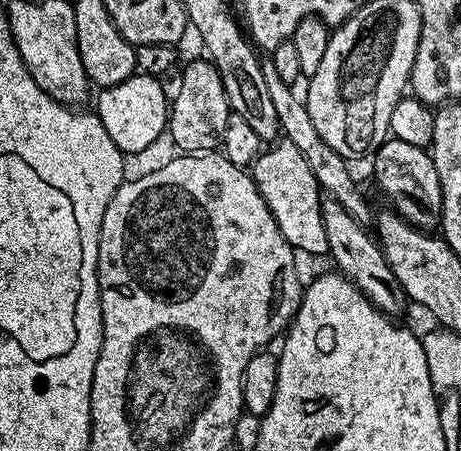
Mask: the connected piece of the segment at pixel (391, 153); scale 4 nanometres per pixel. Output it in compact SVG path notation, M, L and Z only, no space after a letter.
M388 139L373 154L374 177L378 180L378 189L386 196L391 210L402 216L409 225L423 231L434 231L439 228L441 219L440 182L433 167L429 152L420 146L397 139Z

